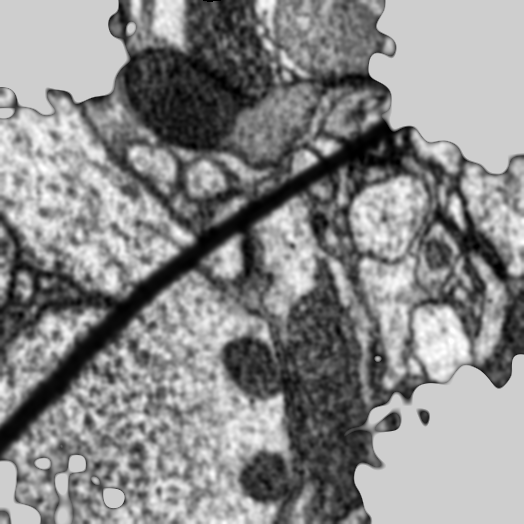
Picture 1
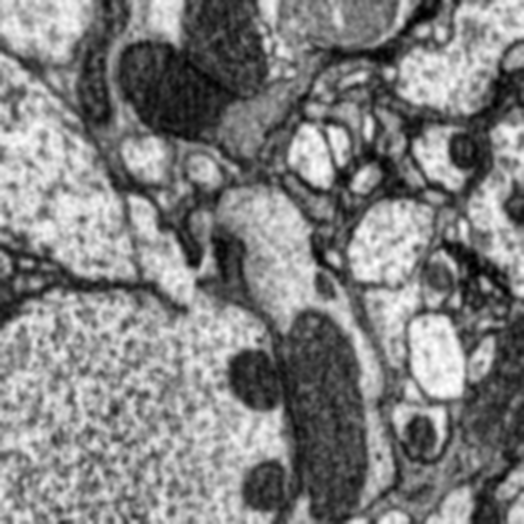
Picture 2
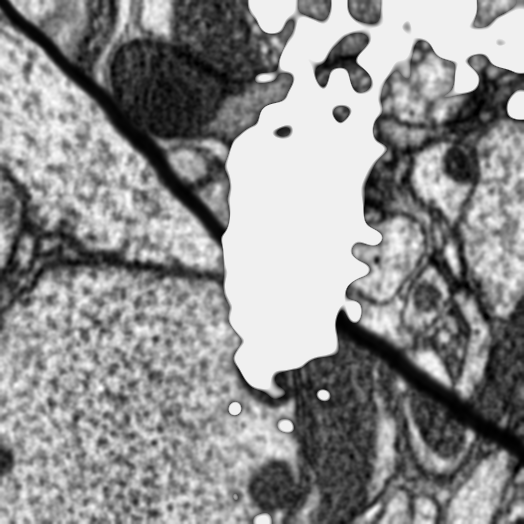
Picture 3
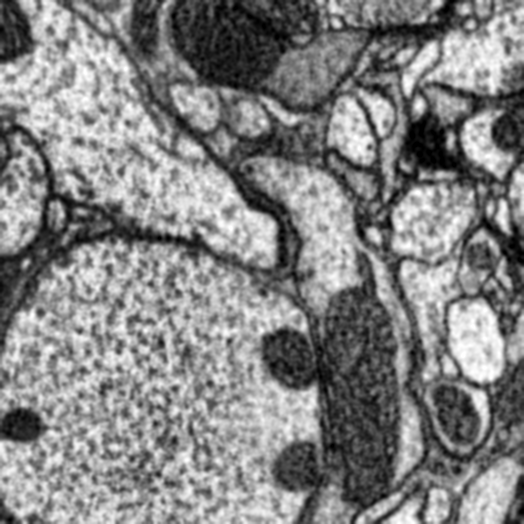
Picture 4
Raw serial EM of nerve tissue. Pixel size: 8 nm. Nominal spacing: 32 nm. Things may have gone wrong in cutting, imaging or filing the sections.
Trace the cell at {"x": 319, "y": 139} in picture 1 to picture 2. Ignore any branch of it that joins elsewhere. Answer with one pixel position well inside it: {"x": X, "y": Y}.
{"x": 340, "y": 141}

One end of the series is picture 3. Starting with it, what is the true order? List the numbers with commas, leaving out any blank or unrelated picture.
3, 1, 4, 2

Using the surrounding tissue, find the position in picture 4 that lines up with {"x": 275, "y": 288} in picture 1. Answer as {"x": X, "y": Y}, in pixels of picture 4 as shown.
{"x": 315, "y": 282}

